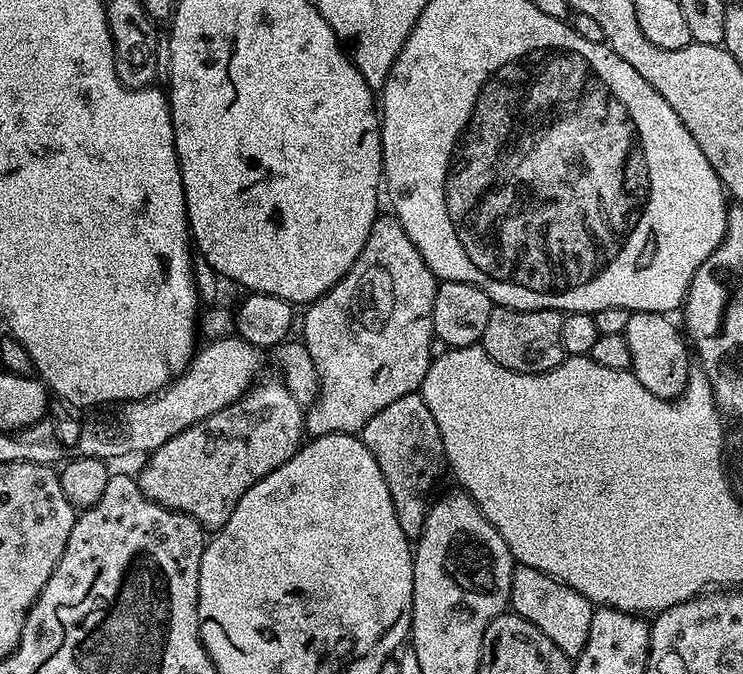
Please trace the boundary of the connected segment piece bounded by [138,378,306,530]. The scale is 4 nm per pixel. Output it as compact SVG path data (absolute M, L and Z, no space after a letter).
M279 379L257 383L238 402L158 446L138 475L142 494L164 508L194 518L205 530L222 529L242 494L278 470L302 446L305 415L305 409Z

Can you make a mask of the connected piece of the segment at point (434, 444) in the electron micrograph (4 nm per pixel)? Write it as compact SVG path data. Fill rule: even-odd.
M419 391L406 394L398 398L398 402L390 402L390 406L378 410L378 414L366 422L362 439L370 454L374 454L374 462L378 462L382 478L386 478L386 486L390 486L398 526L402 526L409 538L419 537L428 517L428 495L435 490L440 475L446 472L442 434L438 422L434 422L434 414L430 414L430 406L426 406Z

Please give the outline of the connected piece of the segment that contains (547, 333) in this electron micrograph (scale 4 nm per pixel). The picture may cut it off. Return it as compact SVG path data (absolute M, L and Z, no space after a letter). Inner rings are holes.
M493 307L490 322L486 322L486 334L482 346L498 366L506 366L512 372L548 372L566 359L562 346L562 322L565 313L555 308L542 310L514 310Z

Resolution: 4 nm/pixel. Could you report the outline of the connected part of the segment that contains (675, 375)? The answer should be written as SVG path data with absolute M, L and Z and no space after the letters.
M633 312L629 315L623 334L630 346L630 371L638 378L638 382L642 382L642 386L646 386L646 390L650 390L650 394L670 401L684 392L690 375L690 348L678 324L676 329L672 319L671 315L662 312Z

